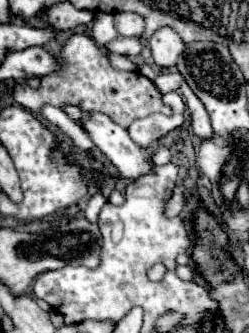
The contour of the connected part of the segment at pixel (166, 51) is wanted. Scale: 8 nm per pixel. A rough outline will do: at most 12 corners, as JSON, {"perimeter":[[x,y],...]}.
{"perimeter":[[161,27],[149,39],[159,67],[175,67],[185,43],[173,29]]}

